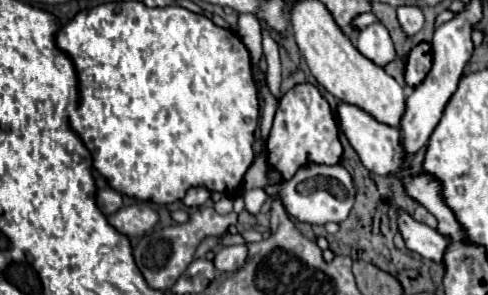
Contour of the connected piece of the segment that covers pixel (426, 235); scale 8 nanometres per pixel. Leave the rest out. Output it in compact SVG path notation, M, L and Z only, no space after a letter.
M399 211L399 231L405 239L407 249L435 263L443 263L445 249L449 247L449 237L441 235L437 229L431 229L429 225L415 221L403 211Z

